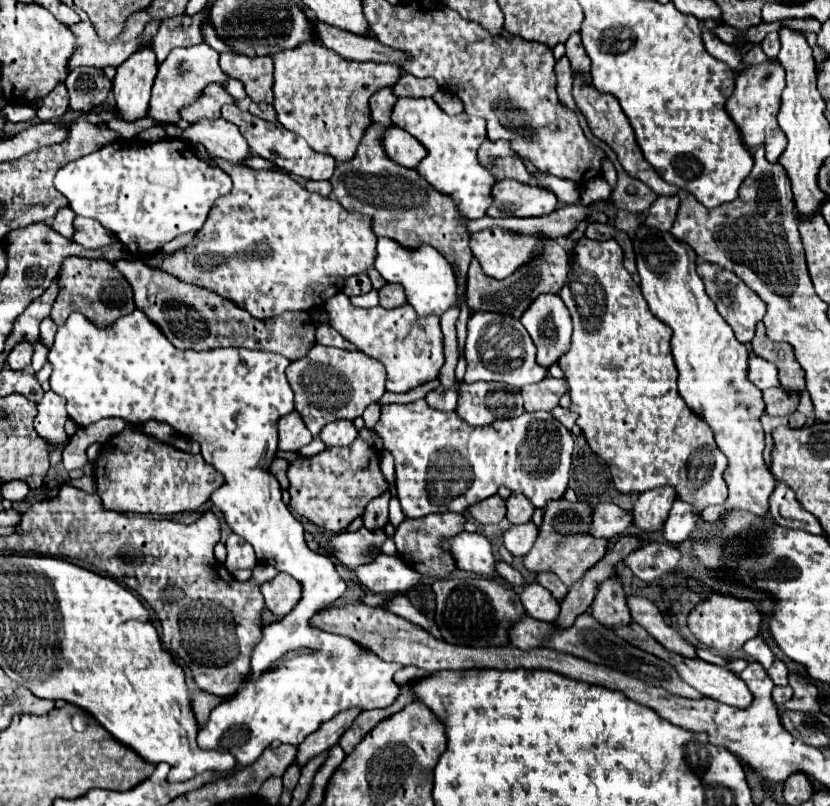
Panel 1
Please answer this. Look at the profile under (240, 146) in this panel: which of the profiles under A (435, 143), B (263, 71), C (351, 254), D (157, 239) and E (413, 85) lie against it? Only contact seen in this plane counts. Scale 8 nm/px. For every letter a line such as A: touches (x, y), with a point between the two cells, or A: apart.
A: apart
B: apart
C: touches (230, 162)
D: touches (187, 141)
E: apart

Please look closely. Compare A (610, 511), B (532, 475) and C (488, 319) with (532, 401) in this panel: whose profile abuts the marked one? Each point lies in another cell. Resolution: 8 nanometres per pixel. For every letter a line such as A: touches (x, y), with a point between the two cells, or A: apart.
A: apart
B: touches (538, 410)
C: touches (534, 382)

